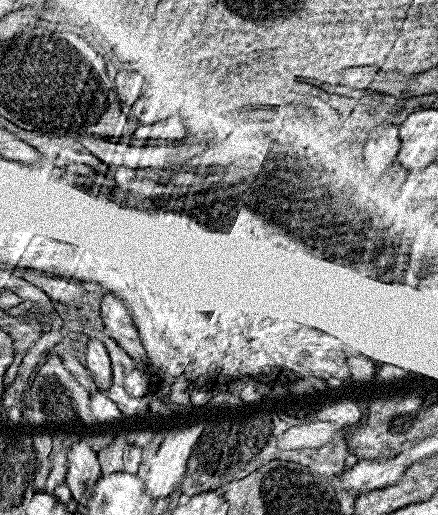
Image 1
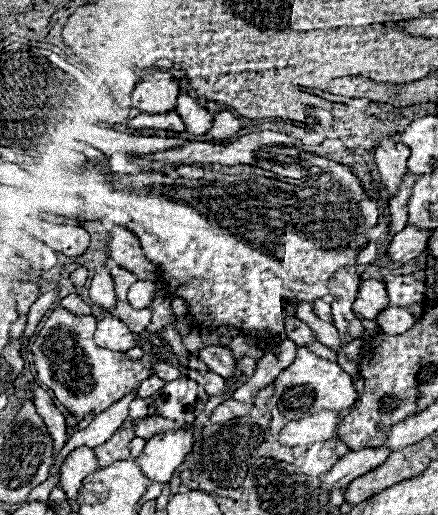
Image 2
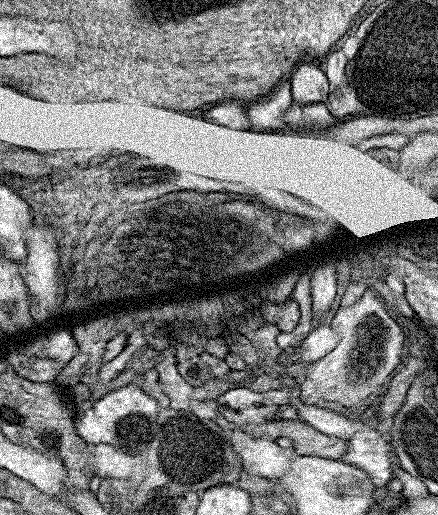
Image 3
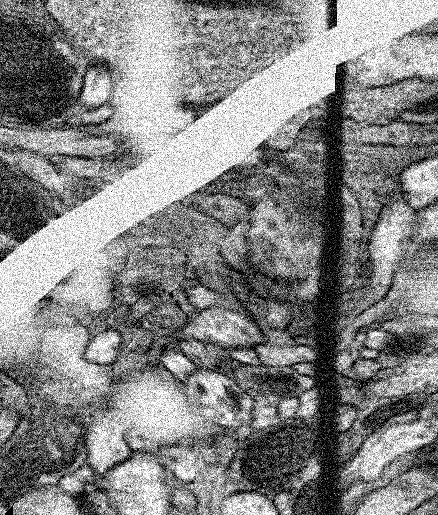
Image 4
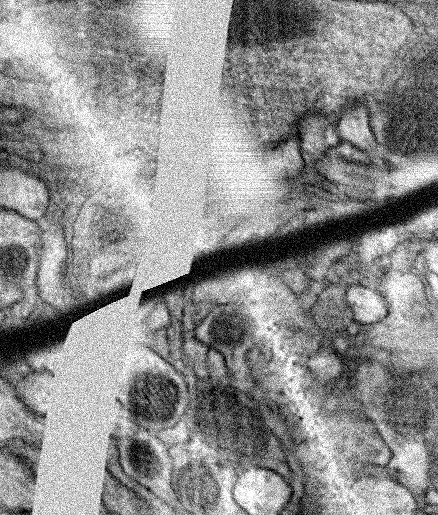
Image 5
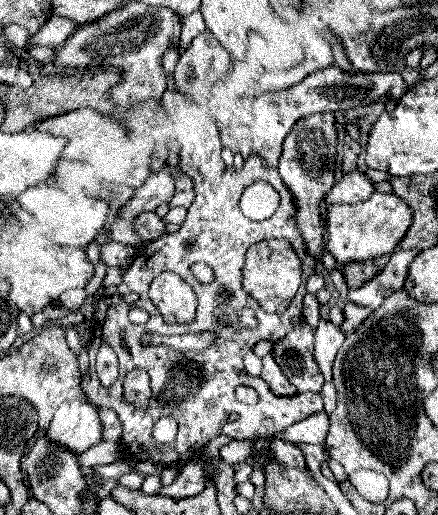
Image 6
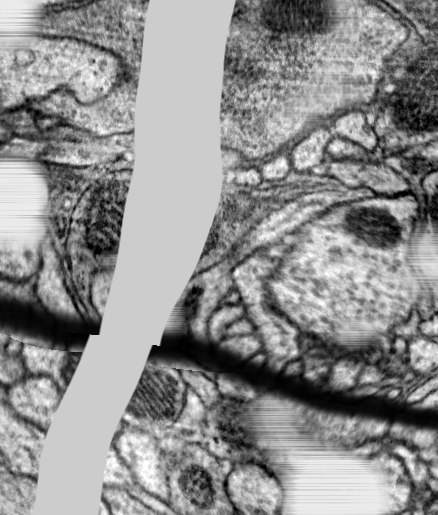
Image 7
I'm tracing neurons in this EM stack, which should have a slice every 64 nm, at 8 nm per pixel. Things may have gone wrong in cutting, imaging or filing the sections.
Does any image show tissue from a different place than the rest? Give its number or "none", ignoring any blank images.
6

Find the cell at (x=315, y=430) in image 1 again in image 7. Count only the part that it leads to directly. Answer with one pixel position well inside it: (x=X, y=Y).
(x=38, y=400)

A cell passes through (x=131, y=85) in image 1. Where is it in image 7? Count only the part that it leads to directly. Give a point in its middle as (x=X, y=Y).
(x=352, y=126)

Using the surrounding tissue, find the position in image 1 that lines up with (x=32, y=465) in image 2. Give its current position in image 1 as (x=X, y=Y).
(x=22, y=486)

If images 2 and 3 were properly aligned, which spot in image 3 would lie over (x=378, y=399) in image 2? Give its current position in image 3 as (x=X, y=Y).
(x=59, y=437)

